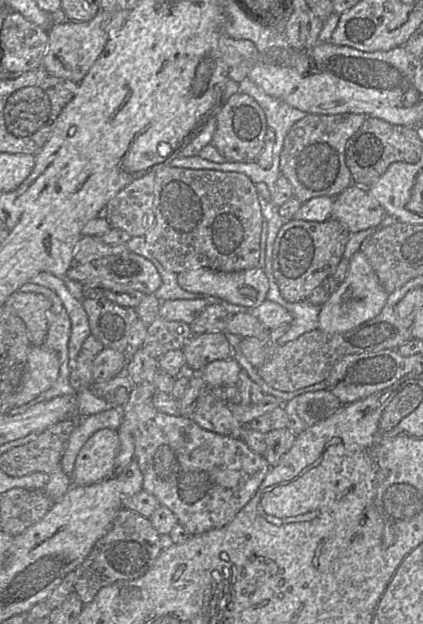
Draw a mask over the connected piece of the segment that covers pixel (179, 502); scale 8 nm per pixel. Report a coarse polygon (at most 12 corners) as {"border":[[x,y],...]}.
{"border":[[131,353],[121,409],[143,490],[192,535],[229,523],[269,472],[241,438],[157,411]]}

